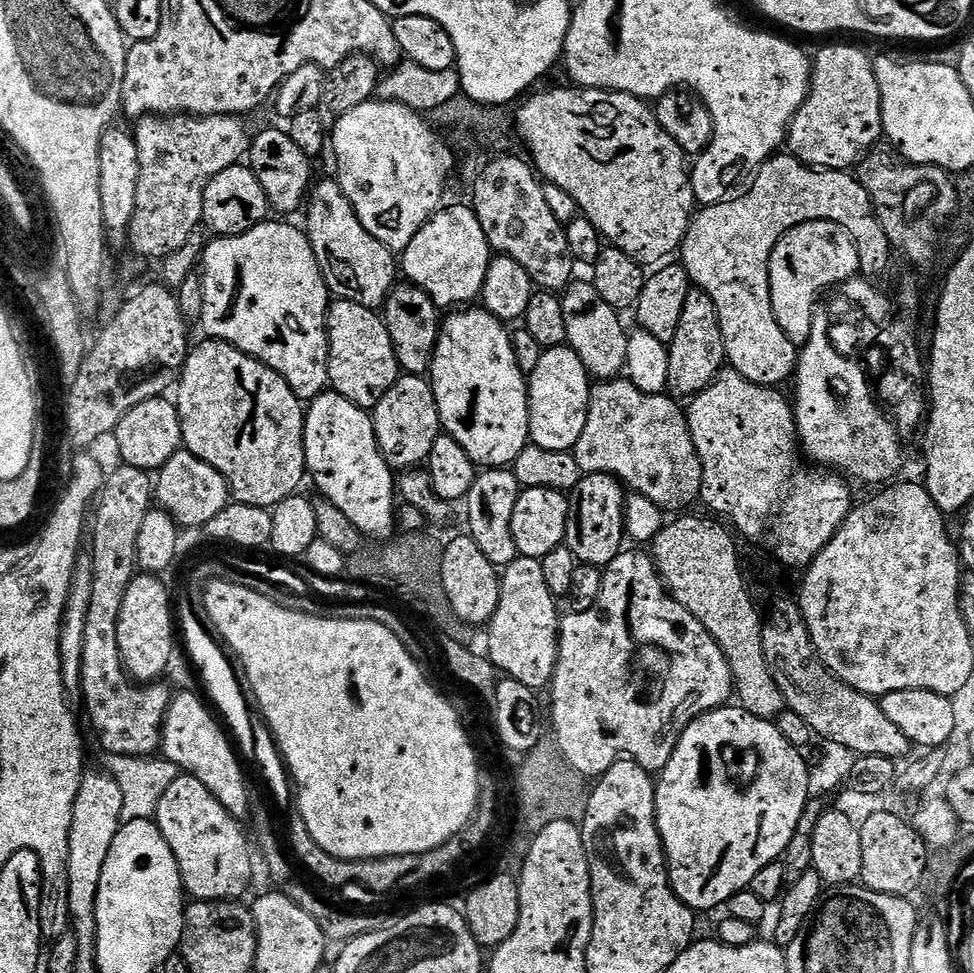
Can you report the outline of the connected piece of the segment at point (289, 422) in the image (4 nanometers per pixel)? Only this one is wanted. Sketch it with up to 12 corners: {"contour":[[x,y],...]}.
{"contour":[[201,339],[178,376],[183,447],[237,504],[306,480],[305,405]]}

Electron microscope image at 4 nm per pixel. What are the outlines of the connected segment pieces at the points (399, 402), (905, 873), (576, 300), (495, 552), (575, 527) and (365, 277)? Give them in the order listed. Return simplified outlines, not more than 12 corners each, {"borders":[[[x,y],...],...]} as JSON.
{"borders":[[[401,375],[371,409],[384,462],[423,465],[442,434],[434,390]],[[879,810],[859,825],[863,887],[911,897],[930,845]],[[590,282],[562,293],[567,347],[589,377],[625,371],[629,333]],[[508,468],[477,471],[467,535],[498,570],[517,558],[522,489]],[[581,475],[564,544],[603,569],[625,547],[626,488]],[[339,180],[306,200],[314,258],[338,300],[383,309],[397,257]]]}

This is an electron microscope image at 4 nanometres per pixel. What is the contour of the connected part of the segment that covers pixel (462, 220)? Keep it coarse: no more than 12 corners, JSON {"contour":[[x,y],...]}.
{"contour":[[467,203],[414,234],[402,272],[436,303],[471,305],[488,239]]}

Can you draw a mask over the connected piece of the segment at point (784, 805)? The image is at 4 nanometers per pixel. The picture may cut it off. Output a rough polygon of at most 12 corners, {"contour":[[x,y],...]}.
{"contour":[[739,706],[656,780],[676,897],[703,914],[779,861],[809,761]]}

